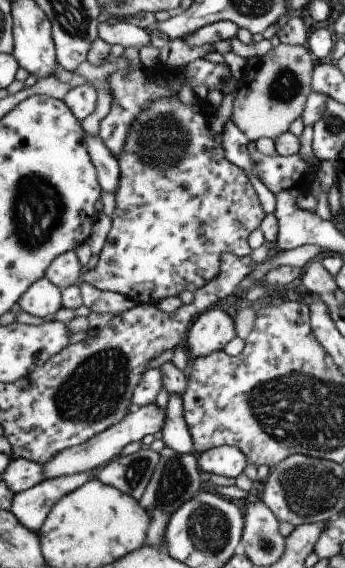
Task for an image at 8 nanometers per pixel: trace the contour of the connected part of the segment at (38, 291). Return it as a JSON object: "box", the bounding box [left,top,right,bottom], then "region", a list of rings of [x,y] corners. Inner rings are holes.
{"box":[18,277,62,318],"region":[[[44,277],[29,286],[18,303],[27,314],[39,318],[53,316],[62,308],[62,290]]]}

